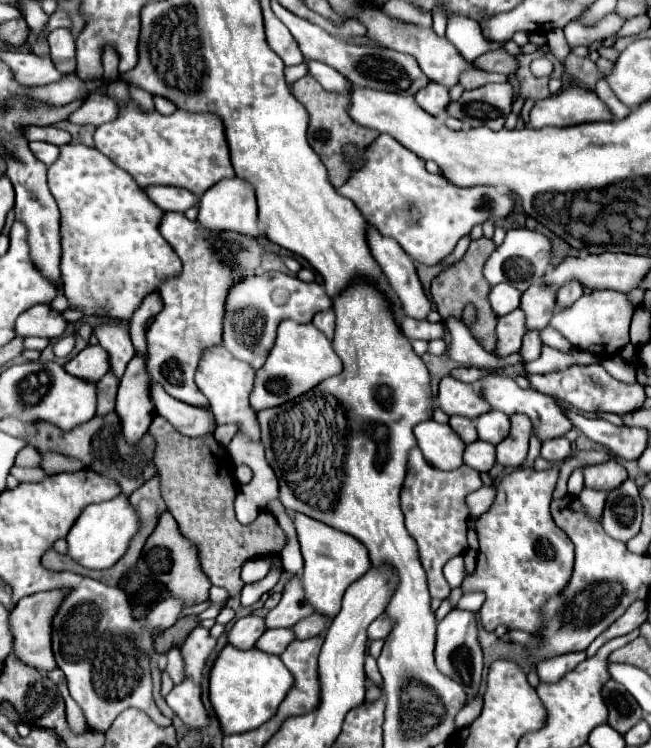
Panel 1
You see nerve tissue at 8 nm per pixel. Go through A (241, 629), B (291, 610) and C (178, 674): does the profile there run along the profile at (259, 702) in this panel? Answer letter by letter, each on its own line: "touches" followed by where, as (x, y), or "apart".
A: touches (240, 648)
B: apart
C: apart

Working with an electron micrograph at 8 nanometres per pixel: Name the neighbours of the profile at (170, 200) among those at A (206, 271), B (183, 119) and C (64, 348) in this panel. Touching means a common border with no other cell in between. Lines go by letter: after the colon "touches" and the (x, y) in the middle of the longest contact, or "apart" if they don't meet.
A: touches (174, 211)
B: touches (173, 186)
C: apart

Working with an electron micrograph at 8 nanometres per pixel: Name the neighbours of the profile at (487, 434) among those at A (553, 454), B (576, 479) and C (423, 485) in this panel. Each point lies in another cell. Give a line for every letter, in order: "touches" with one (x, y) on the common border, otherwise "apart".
A: apart
B: apart
C: apart

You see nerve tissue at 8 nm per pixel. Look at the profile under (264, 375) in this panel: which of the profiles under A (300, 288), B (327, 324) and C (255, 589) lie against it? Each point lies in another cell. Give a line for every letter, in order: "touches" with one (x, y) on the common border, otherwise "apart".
A: touches (276, 337)
B: touches (321, 331)
C: apart

